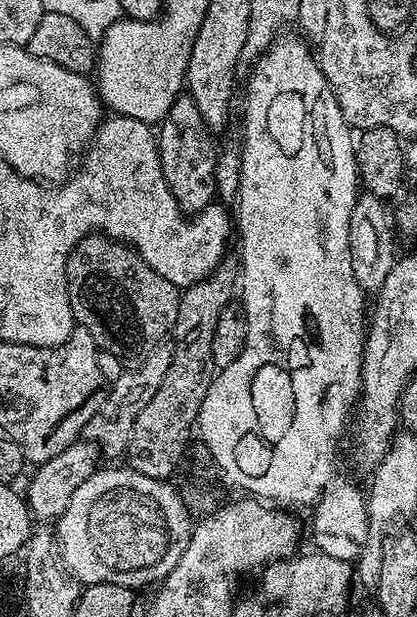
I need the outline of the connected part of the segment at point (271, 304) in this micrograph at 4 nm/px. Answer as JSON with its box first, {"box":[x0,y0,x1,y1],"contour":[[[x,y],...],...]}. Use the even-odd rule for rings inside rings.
{"box":[196,35,371,562],"contour":[[[290,35],[279,36],[278,40],[257,58],[254,69],[254,75],[250,81],[250,90],[246,93],[246,127],[242,135],[242,145],[240,144],[240,152],[242,154],[242,175],[240,187],[238,188],[238,196],[236,198],[236,206],[238,205],[238,213],[236,209],[236,237],[242,240],[242,257],[240,256],[240,303],[246,312],[248,319],[248,327],[246,328],[246,338],[244,339],[244,347],[242,354],[238,356],[232,363],[228,363],[228,367],[218,369],[214,374],[214,381],[208,387],[208,395],[204,395],[204,403],[200,403],[200,411],[198,412],[198,423],[196,426],[197,436],[208,447],[208,451],[212,451],[214,456],[214,464],[218,466],[221,476],[226,477],[234,485],[239,485],[242,489],[247,489],[249,496],[254,499],[261,499],[267,503],[277,503],[286,507],[294,507],[290,505],[314,505],[318,501],[318,506],[314,509],[314,537],[318,540],[316,545],[317,552],[326,553],[328,556],[334,556],[336,559],[353,562],[355,558],[363,552],[366,539],[371,538],[370,532],[370,518],[366,512],[366,503],[368,500],[367,494],[362,493],[350,481],[345,481],[344,478],[338,477],[338,440],[342,437],[342,432],[346,429],[346,420],[351,420],[352,410],[356,405],[356,398],[362,392],[362,352],[366,349],[366,331],[368,328],[368,301],[366,305],[367,294],[356,283],[356,275],[352,271],[352,255],[350,254],[350,240],[348,239],[348,223],[352,215],[352,207],[356,203],[358,194],[360,192],[360,178],[358,176],[358,155],[356,152],[356,137],[352,132],[352,127],[344,119],[344,115],[340,111],[340,103],[336,103],[336,95],[332,91],[332,87],[328,83],[328,79],[324,75],[319,58],[310,54],[311,46],[307,44],[301,36],[286,37]]]}

